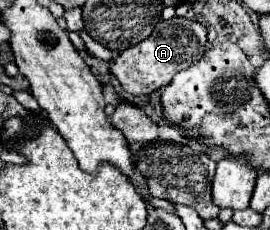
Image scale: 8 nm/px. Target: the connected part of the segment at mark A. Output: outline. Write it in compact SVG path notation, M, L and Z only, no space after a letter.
M173 18L169 22L159 22L151 36L127 52L121 52L115 60L109 62L111 74L119 80L121 88L129 94L151 94L163 86L167 86L179 70L189 68L197 60L203 58L207 50L207 28L199 22L191 22L187 18Z

